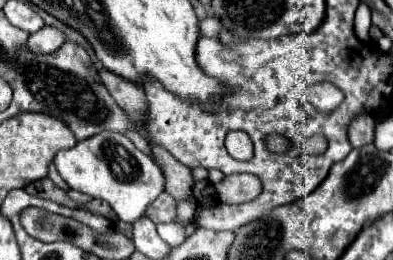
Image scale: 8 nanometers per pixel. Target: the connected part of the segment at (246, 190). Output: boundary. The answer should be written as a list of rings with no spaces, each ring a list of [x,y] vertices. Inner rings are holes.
[[[231,174],[213,184],[217,200],[221,204],[249,202],[261,194],[261,182],[253,174]]]

